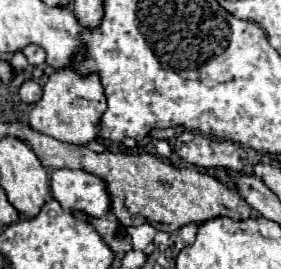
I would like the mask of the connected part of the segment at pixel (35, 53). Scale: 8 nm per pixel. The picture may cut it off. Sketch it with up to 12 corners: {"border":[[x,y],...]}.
{"border":[[28,45],[22,53],[32,67],[44,65],[46,53],[38,45]]}

